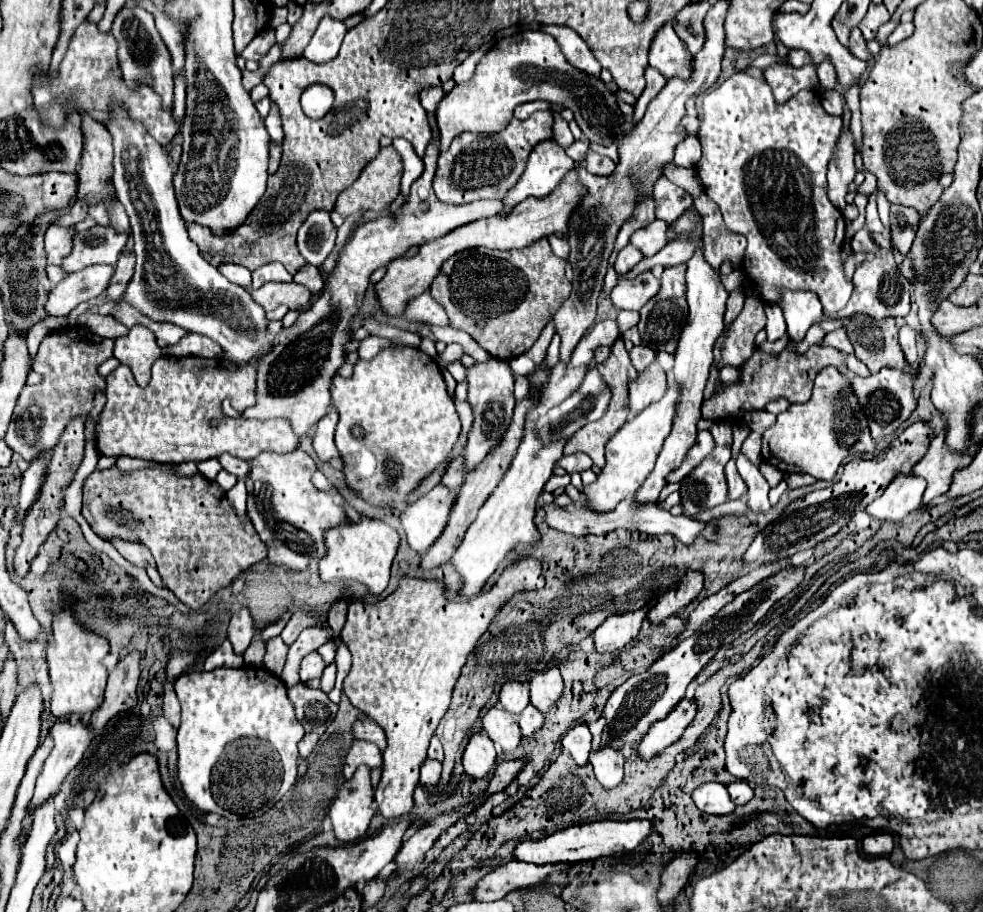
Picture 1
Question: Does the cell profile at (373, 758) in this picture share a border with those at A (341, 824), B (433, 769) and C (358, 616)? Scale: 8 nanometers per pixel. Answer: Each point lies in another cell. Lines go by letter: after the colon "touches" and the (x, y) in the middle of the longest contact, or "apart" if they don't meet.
A: touches (356, 768)
B: apart
C: touches (382, 759)

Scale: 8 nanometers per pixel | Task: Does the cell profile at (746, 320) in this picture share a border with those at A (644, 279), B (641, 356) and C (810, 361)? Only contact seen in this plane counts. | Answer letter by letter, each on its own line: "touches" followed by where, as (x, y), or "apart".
A: apart
B: apart
C: touches (749, 359)

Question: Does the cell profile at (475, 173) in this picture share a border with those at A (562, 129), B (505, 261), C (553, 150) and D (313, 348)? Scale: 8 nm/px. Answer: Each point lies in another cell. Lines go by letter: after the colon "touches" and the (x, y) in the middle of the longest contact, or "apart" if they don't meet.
A: touches (552, 125)
B: apart
C: touches (525, 166)
D: touches (451, 203)

